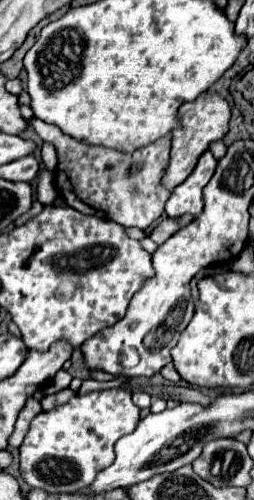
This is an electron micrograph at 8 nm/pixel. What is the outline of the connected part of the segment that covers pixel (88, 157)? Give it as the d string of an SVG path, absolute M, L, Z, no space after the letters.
M31 120L31 126L43 142L51 142L57 150L55 186L59 196L81 214L103 216L127 228L147 230L155 220L165 214L165 202L171 190L161 186L161 178L169 164L171 134L159 138L155 144L147 144L135 152L123 154L109 148L91 148L79 144L69 136L63 136L53 124L43 124L41 120Z

